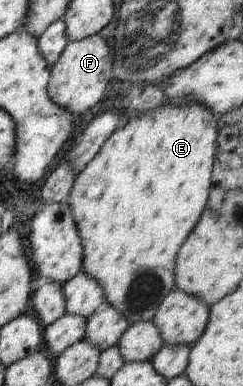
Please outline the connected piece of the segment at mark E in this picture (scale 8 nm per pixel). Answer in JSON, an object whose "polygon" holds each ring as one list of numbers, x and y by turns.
{"polygon":[[170,102,153,112,147,112,132,120,124,121,120,128,107,138,99,153,86,165,85,169,81,170,73,182,66,204,71,210,81,240,82,271,101,286,106,297,105,304,112,305,130,324,140,321,151,322,161,301,171,293,171,290,175,289,174,269,178,251,205,211,210,194,212,167,216,161,216,139,219,131,216,125,215,114,207,106,197,102,188,102,185,106,179,107]]}

